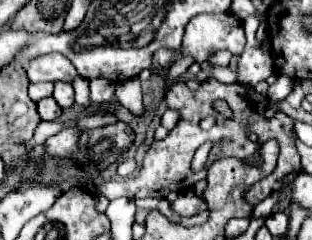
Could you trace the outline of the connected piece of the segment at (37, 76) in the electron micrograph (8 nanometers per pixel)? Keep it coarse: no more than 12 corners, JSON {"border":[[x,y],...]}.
{"border":[[62,54],[30,60],[30,82],[72,82],[78,72]]}

